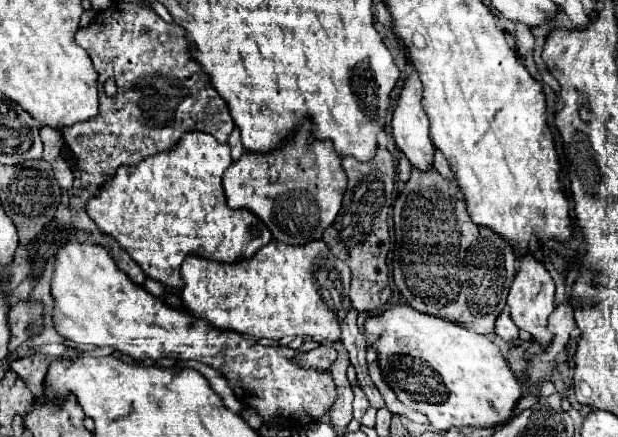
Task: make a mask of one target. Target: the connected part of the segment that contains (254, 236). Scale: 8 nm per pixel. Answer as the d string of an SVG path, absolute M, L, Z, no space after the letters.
M186 133L170 153L156 153L154 157L146 157L138 165L122 165L106 185L100 187L96 197L90 197L86 203L88 217L98 225L98 229L106 235L112 235L128 255L142 267L142 271L168 285L182 287L180 265L186 255L194 253L200 257L216 259L216 261L236 261L242 257L252 257L260 247L272 241L270 229L248 209L230 209L226 203L222 173L232 163L230 147L218 143L212 135L206 133Z

